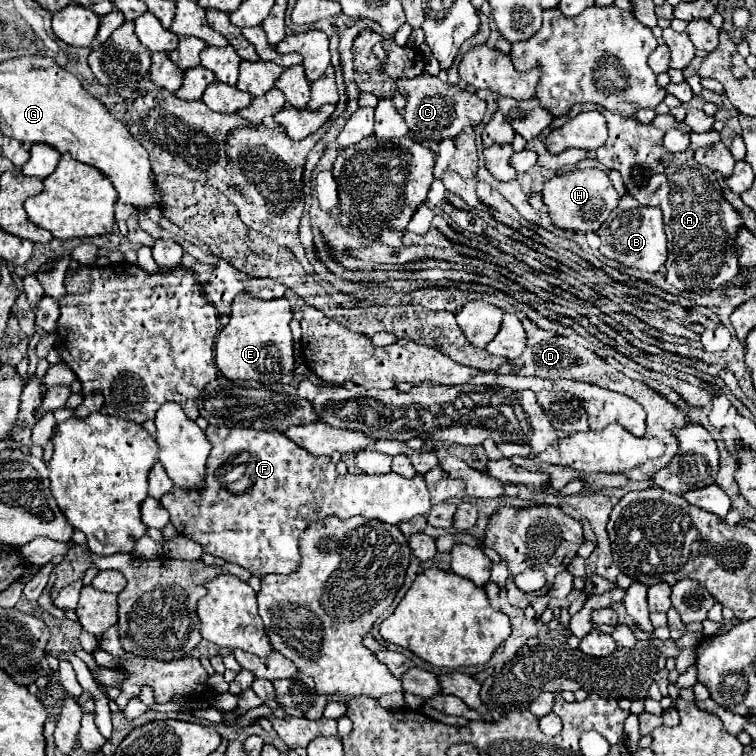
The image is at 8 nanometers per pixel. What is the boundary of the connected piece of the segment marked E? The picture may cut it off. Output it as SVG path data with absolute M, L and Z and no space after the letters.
M249 292L237 294L229 324L215 340L215 364L229 380L257 380L261 384L275 384L293 372L293 340L289 322L293 318L291 306L281 300L257 300Z

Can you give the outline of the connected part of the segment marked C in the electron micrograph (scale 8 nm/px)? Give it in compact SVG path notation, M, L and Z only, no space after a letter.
M425 72L411 80L397 80L397 90L401 92L401 96L407 98L407 106L403 110L405 124L409 126L413 136L419 140L439 142L445 138L453 138L463 130L475 128L487 110L487 104L483 100L479 100L475 92L461 90L461 88L457 88L449 82L443 82L439 78L433 78Z

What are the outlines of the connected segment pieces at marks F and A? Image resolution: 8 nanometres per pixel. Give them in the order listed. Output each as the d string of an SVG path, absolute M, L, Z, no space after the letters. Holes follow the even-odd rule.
M209 426L205 434L213 444L205 492L181 492L181 488L173 488L159 502L169 512L169 522L179 534L197 542L203 552L233 562L253 576L293 572L299 564L299 534L309 524L327 516L341 520L363 516L399 524L431 510L429 490L421 476L411 480L395 472L387 476L339 476L329 456L311 456L291 440L285 440L281 432ZM221 468L239 470L239 486L245 486L241 494L225 488Z
M575 104L565 116L555 118L537 140L527 142L527 150L535 152L537 164L543 168L559 170L563 166L571 166L573 162L581 162L585 158L595 158L599 164L603 164L609 170L621 172L623 184L627 192L641 204L641 206L657 206L663 212L665 218L665 232L669 240L669 258L665 262L665 278L669 284L673 284L681 292L695 292L695 294L707 294L715 288L721 288L727 284L737 272L737 252L735 252L735 238L741 224L741 218L733 208L727 204L723 198L721 186L717 184L717 178L709 168L703 164L697 164L693 154L701 146L713 146L719 142L719 132L709 130L703 134L693 132L685 122L677 122L671 114L665 116L655 116L653 122L641 124L635 122L635 118L625 118L617 112L609 112L603 106L597 104ZM597 110L607 118L609 124L609 138L607 142L597 148L597 150L577 150L577 148L567 148L559 154L551 154L545 146L545 138L561 128L565 122L575 118L582 111ZM669 128L679 128L683 132L689 132L691 144L683 152L669 152L663 148L663 136ZM697 174L697 176L695 176ZM649 182L649 186L647 186ZM697 184L697 188L695 188Z

